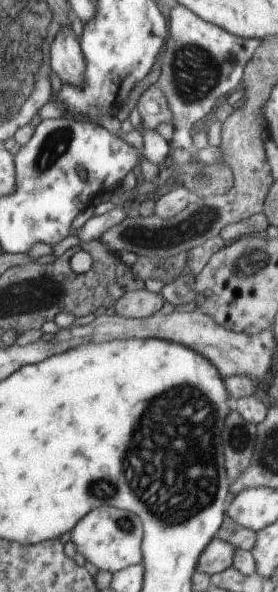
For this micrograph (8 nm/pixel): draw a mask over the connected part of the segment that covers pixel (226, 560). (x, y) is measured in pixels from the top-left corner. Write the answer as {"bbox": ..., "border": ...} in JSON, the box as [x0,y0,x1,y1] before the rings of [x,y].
{"bbox":[196,538,237,574],"border":[[[214,538],[209,545],[202,550],[201,557],[198,558],[196,570],[211,574],[221,573],[233,565],[234,553],[237,549],[229,542]]]}

